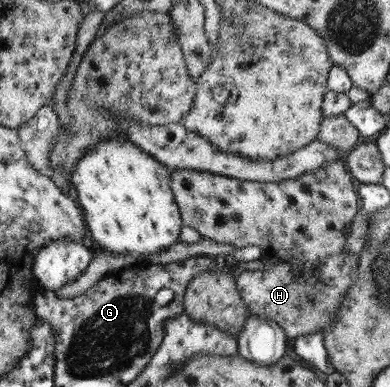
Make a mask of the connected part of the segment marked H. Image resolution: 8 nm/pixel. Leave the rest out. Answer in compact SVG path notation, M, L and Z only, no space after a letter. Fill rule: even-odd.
M334 160L333 162L326 163L326 166L318 169L312 169L298 175L291 179L284 179L278 182L261 183L256 181L247 181L235 179L232 177L207 173L204 171L196 171L193 169L170 169L170 177L168 177L168 186L172 190L174 202L178 206L181 223L194 228L203 237L214 242L222 242L222 244L230 244L234 248L244 248L244 246L258 246L261 250L261 257L265 262L265 270L242 270L235 278L235 288L241 300L246 302L250 309L256 311L264 318L270 318L282 328L288 341L292 342L297 336L304 336L304 334L314 334L314 332L324 333L324 328L328 328L330 324L334 324L334 312L338 310L338 304L342 304L343 297L347 294L350 284L354 284L355 273L358 272L358 252L355 253L351 249L346 251L344 249L344 232L348 230L350 222L356 212L360 209L359 198L356 192L356 181L353 176L344 167L342 162Z

